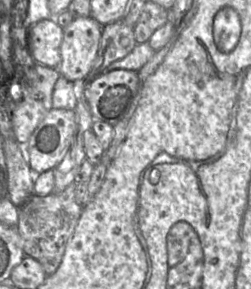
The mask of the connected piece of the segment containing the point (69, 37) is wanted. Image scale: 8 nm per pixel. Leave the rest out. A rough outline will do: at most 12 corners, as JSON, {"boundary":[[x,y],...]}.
{"boundary":[[91,16],[63,28],[59,73],[84,83],[102,26]]}

